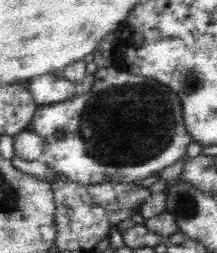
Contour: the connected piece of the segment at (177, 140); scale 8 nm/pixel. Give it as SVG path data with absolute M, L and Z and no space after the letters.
M114 64L107 68L98 68L93 75L95 76L95 82L91 91L85 92L84 94L76 93L73 97L65 101L52 103L51 105L38 106L35 111L29 129L35 131L44 140L44 151L39 157L39 160L45 163L48 169L65 175L70 181L80 181L84 184L92 185L102 181L122 181L123 178L146 178L155 172L160 172L164 167L175 163L185 156L185 150L190 140L186 136L186 128L184 128L183 124L182 108L180 108L181 102L170 89L158 83L155 79L133 76L128 72L119 70Z

